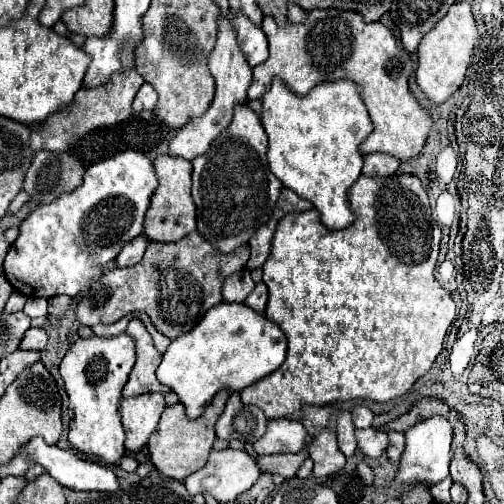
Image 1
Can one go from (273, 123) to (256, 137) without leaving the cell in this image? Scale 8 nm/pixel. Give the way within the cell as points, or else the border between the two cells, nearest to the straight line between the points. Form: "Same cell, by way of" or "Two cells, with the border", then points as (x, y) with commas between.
Two cells, with the border (260, 115), (262, 126), (269, 140), (267, 151), (268, 164), (272, 174), (282, 181), (283, 187)

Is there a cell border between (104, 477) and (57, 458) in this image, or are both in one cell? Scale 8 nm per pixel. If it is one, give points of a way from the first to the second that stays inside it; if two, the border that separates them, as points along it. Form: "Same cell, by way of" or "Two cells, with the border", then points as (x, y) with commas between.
Same cell, by way of (79, 470)

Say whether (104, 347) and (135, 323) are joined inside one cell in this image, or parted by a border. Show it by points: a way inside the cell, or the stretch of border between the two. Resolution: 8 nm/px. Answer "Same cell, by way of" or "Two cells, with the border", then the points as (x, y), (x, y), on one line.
Two cells, with the border (123, 398), (124, 386), (128, 383), (130, 372), (136, 363), (135, 338), (132, 338), (132, 336), (125, 332)

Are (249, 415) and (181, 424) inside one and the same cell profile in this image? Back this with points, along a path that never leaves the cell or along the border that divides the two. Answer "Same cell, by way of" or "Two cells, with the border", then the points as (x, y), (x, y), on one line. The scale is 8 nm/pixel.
Two cells, with the border (217, 437), (215, 425), (226, 407), (231, 391)

